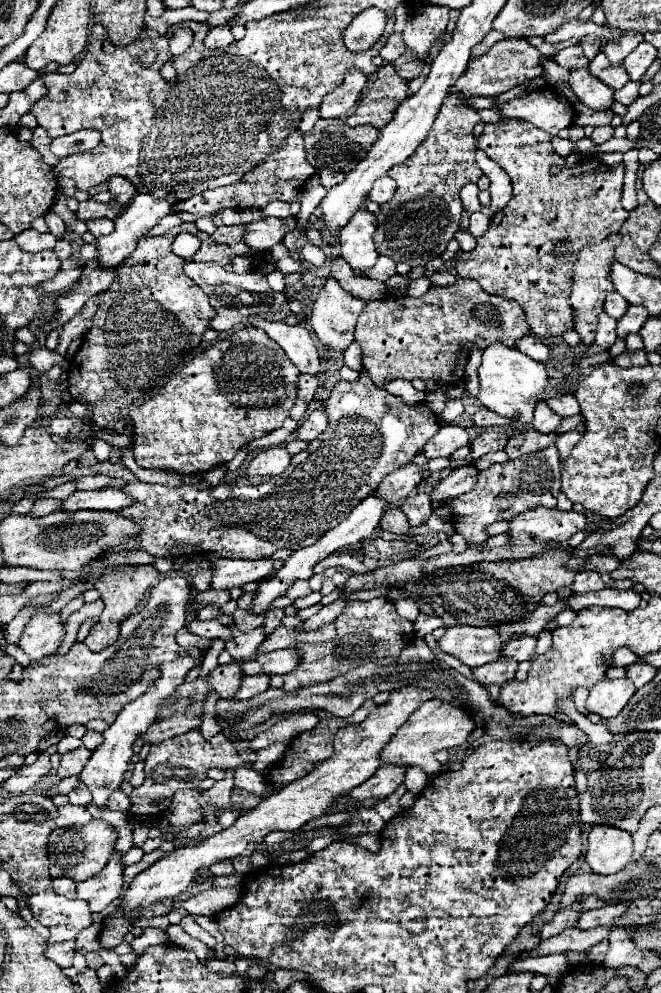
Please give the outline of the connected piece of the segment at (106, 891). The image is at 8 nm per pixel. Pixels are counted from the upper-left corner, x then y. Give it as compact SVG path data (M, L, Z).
M114 851L112 859L108 861L108 865L98 875L94 875L82 883L76 883L78 899L88 901L92 913L100 913L114 899L120 897L122 887L124 887L124 877L122 877L124 865L122 863L124 863L122 855Z

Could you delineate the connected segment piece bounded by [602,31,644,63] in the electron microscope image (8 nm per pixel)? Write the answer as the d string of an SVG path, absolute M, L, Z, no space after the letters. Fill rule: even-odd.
M628 31L626 35L624 35L624 39L620 39L620 41L616 41L616 43L606 43L604 47L602 47L602 51L606 53L606 57L610 59L610 63L622 63L624 59L626 59L626 55L642 41L644 37L640 35L640 33L636 33L636 31Z

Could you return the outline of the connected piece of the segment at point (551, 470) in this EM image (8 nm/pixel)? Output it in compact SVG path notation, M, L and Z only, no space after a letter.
M552 445L544 451L524 455L516 461L506 461L502 465L492 465L486 471L480 471L476 489L446 499L444 505L452 513L452 525L468 541L468 549L482 547L490 535L486 533L488 525L498 519L498 511L518 511L520 507L556 507L556 497L560 493L560 457L558 449Z

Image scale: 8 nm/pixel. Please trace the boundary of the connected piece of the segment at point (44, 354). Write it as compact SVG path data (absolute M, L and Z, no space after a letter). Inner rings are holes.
M46 347L34 349L28 359L30 359L32 367L36 369L36 373L44 373L44 371L48 371L48 369L54 367L54 365L60 365L60 367L64 367L64 369L68 367L68 363L66 363L64 357L60 357L60 355L54 353L54 351L48 351Z

